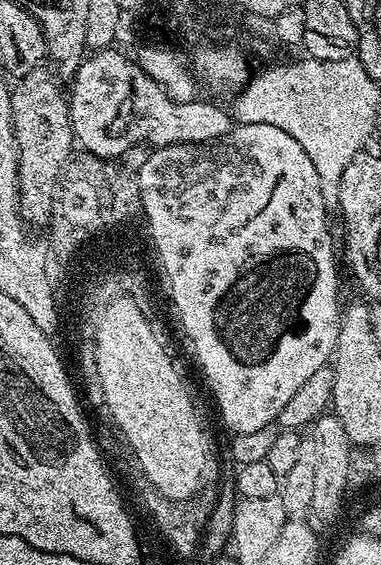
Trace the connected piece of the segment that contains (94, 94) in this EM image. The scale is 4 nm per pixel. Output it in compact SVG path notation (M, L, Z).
M106 49L86 54L81 60L79 69L74 73L71 86L68 88L69 116L73 126L73 138L81 143L90 155L97 155L101 160L120 160L120 155L128 153L132 147L149 142L150 148L179 145L180 143L209 143L212 139L223 137L231 126L231 115L228 110L216 107L213 103L180 103L171 97L139 65L118 49Z

